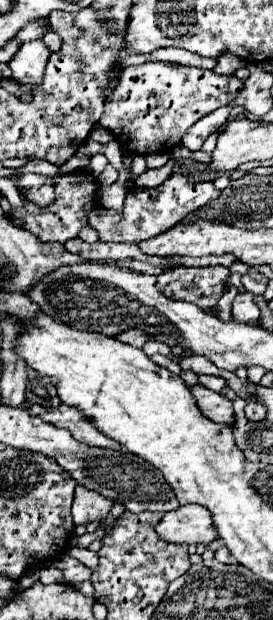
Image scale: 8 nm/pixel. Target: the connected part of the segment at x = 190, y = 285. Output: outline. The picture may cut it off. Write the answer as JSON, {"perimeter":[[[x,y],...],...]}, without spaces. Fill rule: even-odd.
{"perimeter":[[[175,267],[157,277],[161,293],[175,301],[187,301],[199,309],[213,309],[229,279],[227,267]]]}

